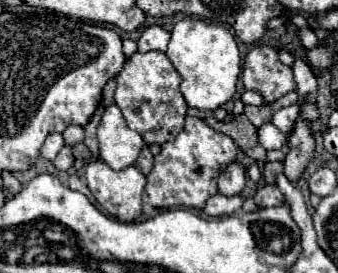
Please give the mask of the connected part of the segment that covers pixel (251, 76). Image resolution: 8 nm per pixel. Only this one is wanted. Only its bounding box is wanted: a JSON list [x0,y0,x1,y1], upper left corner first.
[243,46,295,102]

